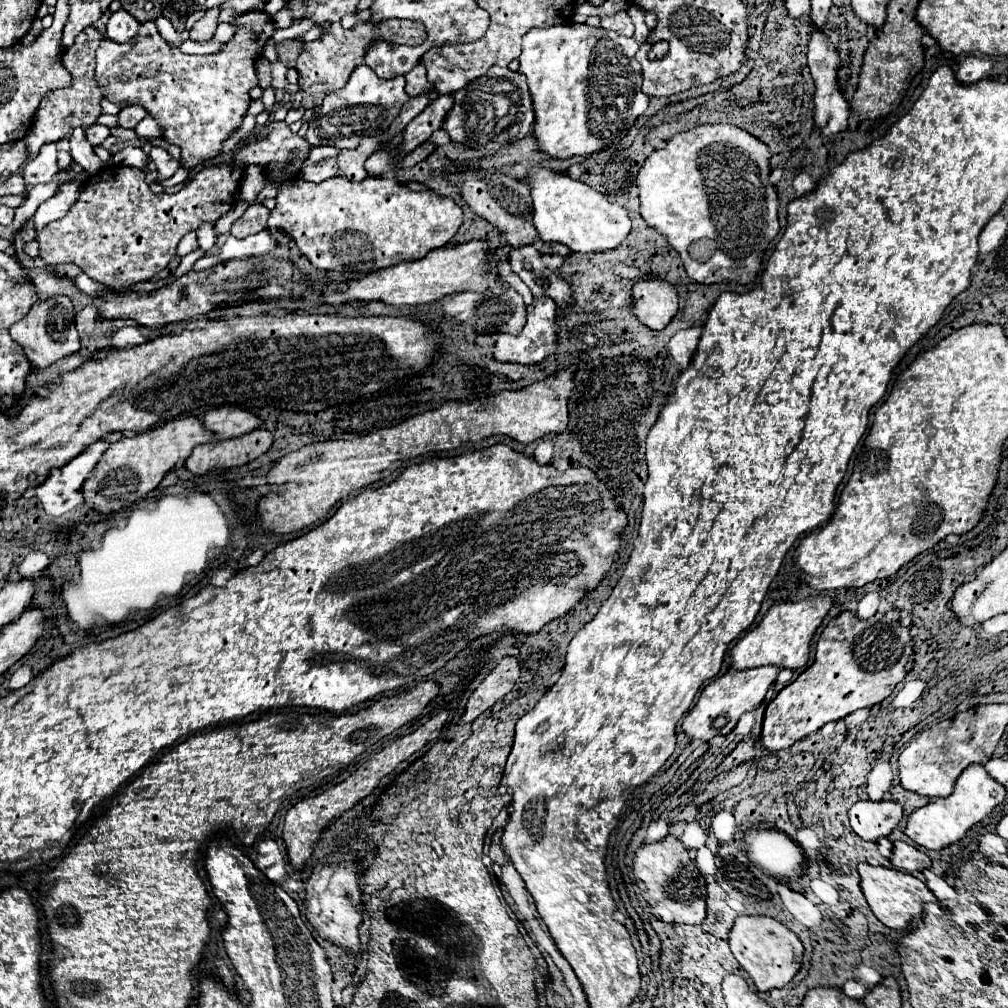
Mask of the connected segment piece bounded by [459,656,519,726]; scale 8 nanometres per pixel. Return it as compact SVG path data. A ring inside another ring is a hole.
M503 656L499 664L485 676L485 680L473 690L471 698L467 700L465 712L459 720L459 726L473 722L479 714L483 714L507 692L511 692L517 678L519 678L519 660L515 656Z

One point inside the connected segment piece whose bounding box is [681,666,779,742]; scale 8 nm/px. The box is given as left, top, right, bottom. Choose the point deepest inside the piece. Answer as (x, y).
(721, 703)

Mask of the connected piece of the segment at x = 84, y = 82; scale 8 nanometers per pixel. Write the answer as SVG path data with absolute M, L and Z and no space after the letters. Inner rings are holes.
M89 26L75 38L75 44L63 52L63 66L71 72L73 84L69 88L49 92L41 100L39 110L35 114L35 122L23 138L23 142L27 146L27 152L29 152L29 158L35 158L43 144L57 142L57 140L69 136L69 132L73 132L79 126L85 128L85 126L95 124L97 116L101 114L99 102L103 100L103 94L99 92L99 88L95 84L95 50L97 50L101 38L103 38L103 34L97 28Z

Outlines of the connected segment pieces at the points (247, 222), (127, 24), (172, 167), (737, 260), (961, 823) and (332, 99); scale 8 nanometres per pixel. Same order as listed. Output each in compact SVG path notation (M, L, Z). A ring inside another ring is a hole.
M251 204L245 210L245 214L233 222L231 234L235 238L247 238L251 234L257 234L267 228L267 218L269 218L269 210L263 204Z
M119 8L117 12L111 14L111 18L107 22L105 36L115 40L115 42L127 42L127 40L131 40L137 34L139 26L141 24L139 24L139 20L135 16L131 16L127 10Z
M153 146L149 158L155 162L155 172L159 176L159 180L167 180L175 174L175 170L179 168L179 162L175 158L171 158L171 154L165 148Z
M701 124L701 126L695 126L693 130L687 130L687 132L679 132L675 134L673 138L667 140L665 148L659 148L655 150L641 166L639 174L637 174L637 186L639 186L639 198L641 198L641 216L643 220L659 230L667 242L679 252L681 260L683 260L683 266L687 270L687 276L695 282L701 282L701 284L713 284L713 282L725 282L725 280L735 280L735 282L741 282L741 284L747 284L751 280L755 280L755 274L759 270L759 264L761 264L761 256L763 252L767 250L769 242L777 236L779 232L779 222L777 222L777 200L775 200L775 188L773 184L769 182L769 158L771 158L771 150L767 148L767 144L763 144L759 138L755 138L753 134L749 134L747 130L743 128L737 128L733 124Z
M971 764L957 778L957 784L955 784L955 790L951 796L935 798L929 804L917 808L909 816L905 834L923 848L943 850L945 846L961 840L971 826L979 824L983 818L987 818L993 812L993 808L1005 800L1005 794L1007 794L1005 788L997 780L993 780L983 766Z
M361 64L353 70L349 82L329 92L323 98L323 104L309 118L309 130L305 140L311 146L335 146L335 148L355 148L363 134L375 136L381 130L387 130L389 124L399 116L401 106L409 100L405 92L405 78L397 76L391 80L381 80L369 66Z

